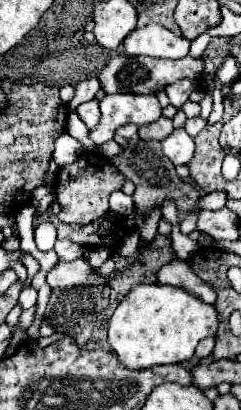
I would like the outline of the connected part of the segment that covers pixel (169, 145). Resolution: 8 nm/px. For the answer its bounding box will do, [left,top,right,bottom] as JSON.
[161,128,195,164]

